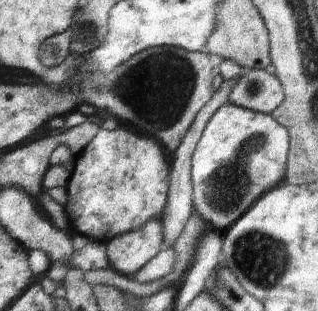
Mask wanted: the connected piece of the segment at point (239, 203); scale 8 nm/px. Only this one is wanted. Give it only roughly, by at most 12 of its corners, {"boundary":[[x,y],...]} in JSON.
{"boundary":[[230,103],[190,156],[192,204],[232,228],[284,178],[288,131]]}

